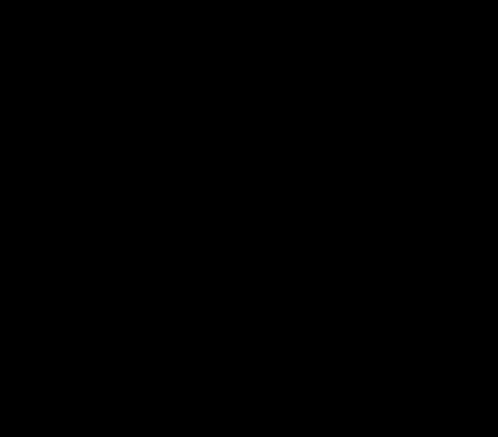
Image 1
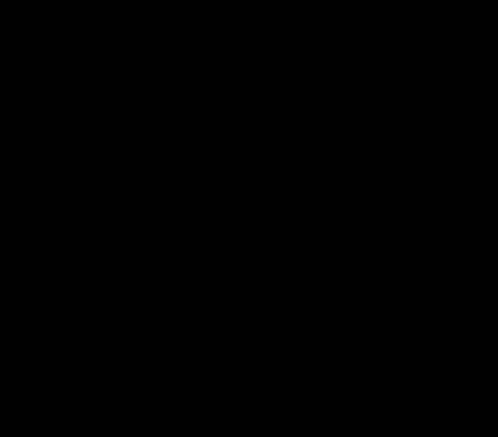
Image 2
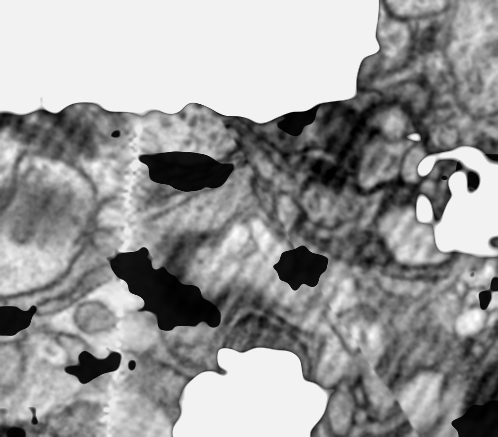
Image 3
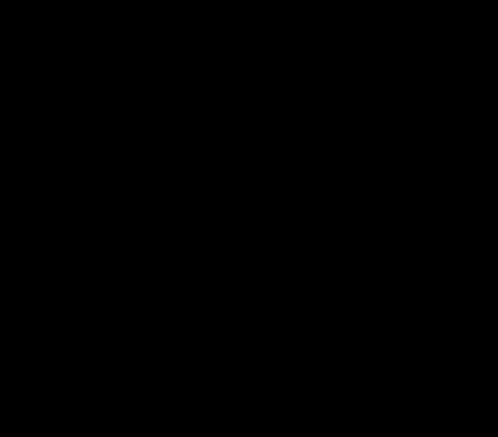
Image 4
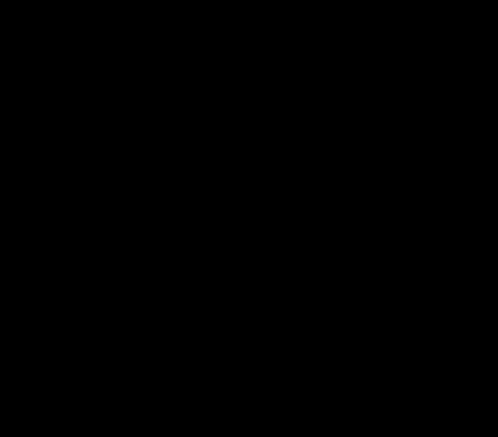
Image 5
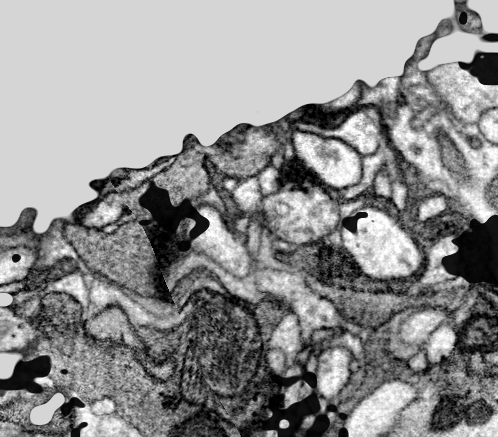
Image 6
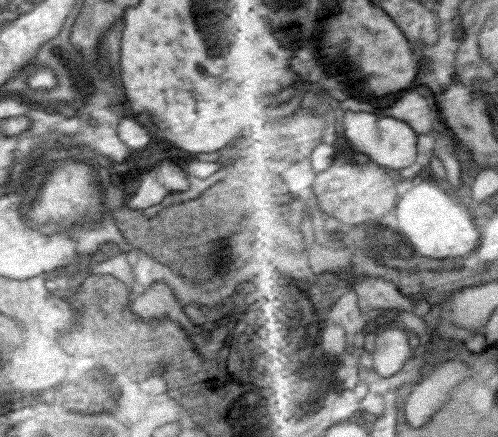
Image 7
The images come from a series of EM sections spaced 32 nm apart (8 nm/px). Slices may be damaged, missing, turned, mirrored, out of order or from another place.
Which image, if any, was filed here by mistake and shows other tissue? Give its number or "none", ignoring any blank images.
none

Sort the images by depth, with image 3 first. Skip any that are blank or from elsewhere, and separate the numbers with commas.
3, 6, 7

